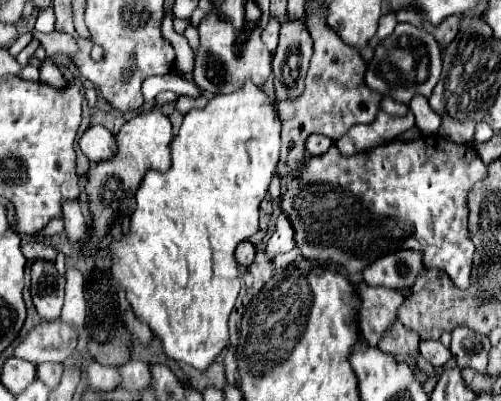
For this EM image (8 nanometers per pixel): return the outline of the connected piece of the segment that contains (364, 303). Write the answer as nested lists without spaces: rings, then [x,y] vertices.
[[[361,282],[359,298],[361,298],[361,310],[359,310],[361,336],[369,346],[379,346],[385,330],[389,330],[397,322],[397,312],[401,308],[401,304],[405,302],[405,294],[397,294],[397,290],[377,290],[377,288],[365,286],[365,282]]]

